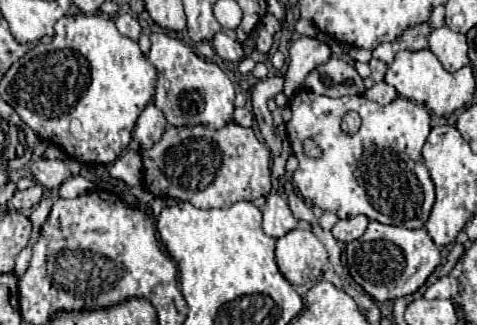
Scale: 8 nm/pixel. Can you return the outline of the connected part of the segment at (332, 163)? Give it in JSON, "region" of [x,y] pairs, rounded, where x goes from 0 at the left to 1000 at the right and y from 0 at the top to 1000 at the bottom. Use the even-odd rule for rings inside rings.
{"region":[[[631,271],[606,314],[606,332],[614,363],[602,375],[602,418],[627,492],[614,566],[644,628],[690,646],[711,671],[765,658],[799,689],[887,702],[912,622],[912,572],[883,480],[904,400],[904,357],[891,326],[849,302],[795,326],[765,295],[686,302]],[[732,338],[748,338],[757,357],[757,394],[740,418],[715,400],[715,369]],[[635,425],[656,425],[677,474],[669,486],[639,480],[631,468]]]}

